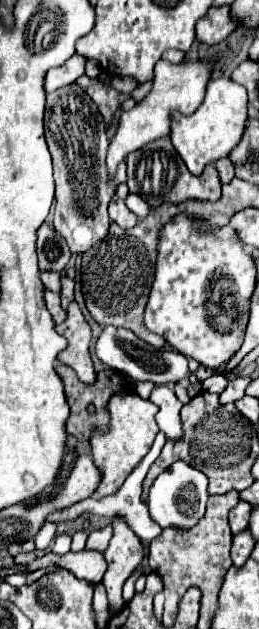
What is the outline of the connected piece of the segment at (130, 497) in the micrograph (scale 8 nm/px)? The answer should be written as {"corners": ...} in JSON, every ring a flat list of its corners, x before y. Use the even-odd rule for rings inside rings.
{"corners":[[160,431,155,437,153,445,149,450,149,454,141,460,141,464,137,464,137,468,129,474,129,478,125,480,125,484,119,488,119,492,117,492,115,496,103,498,103,500,93,500,93,498,87,498,87,500,83,500,83,504,75,504,75,508,65,508,63,512,55,512,55,516,49,516,47,520,51,520,51,522,73,520,73,518,77,518,77,516,79,516,79,514,83,514,83,512,91,512,91,514,99,514,99,516,107,516,107,518,113,518,113,516,123,516,123,518,129,522,129,526,137,532,137,536,141,538,143,546,149,546,149,544,151,544,151,540,153,540,153,538,157,538,157,536,163,532,163,528,161,528,159,524,155,524,155,520,149,516,147,502,143,500,143,480,145,480,145,476,147,476,149,466,153,464,153,460,158,458,159,454,161,454,161,450,166,440,165,434]]}

